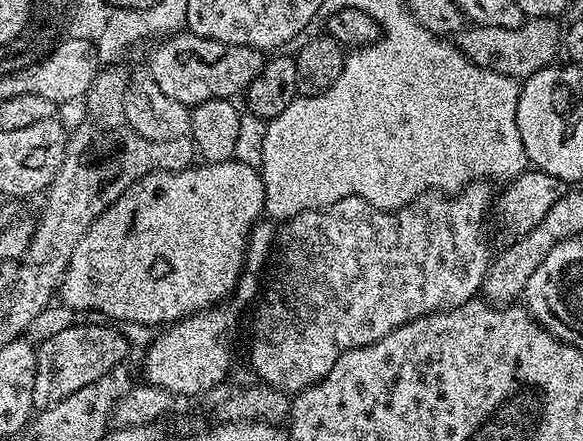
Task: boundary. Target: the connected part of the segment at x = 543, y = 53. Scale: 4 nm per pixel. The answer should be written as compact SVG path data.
M528 17L514 29L472 25L455 36L454 42L467 59L474 61L474 65L523 81L538 73L538 69L551 67L557 62L556 54L562 51L562 27L560 31L556 22L552 17Z

